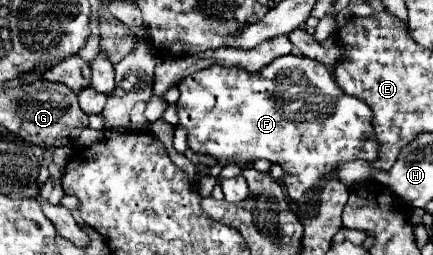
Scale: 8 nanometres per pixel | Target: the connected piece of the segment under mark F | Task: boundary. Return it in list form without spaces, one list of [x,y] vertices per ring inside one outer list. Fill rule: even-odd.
[[[290,53],[290,55],[284,55],[284,57],[276,59],[276,61],[272,61],[270,65],[260,69],[258,73],[250,73],[250,71],[246,71],[242,67],[230,67],[228,69],[228,67],[222,67],[222,65],[212,65],[208,69],[202,69],[202,71],[192,73],[186,79],[182,79],[178,89],[180,89],[180,99],[178,99],[176,107],[178,107],[180,127],[188,129],[188,133],[190,133],[188,135],[188,147],[192,151],[196,151],[196,153],[214,155],[220,165],[228,165],[228,163],[250,165],[256,159],[268,159],[272,163],[278,163],[284,169],[282,185],[284,185],[286,195],[292,203],[298,205],[298,211],[302,211],[302,213],[306,213],[306,211],[310,211],[314,207],[314,203],[318,201],[318,189],[322,187],[322,181],[328,175],[332,175],[340,163],[346,163],[346,161],[352,161],[352,159],[364,159],[364,161],[376,161],[378,159],[378,139],[374,135],[370,107],[364,101],[360,101],[360,99],[352,99],[350,95],[344,95],[344,91],[340,91],[336,87],[336,79],[332,79],[332,71],[324,63],[318,63],[314,59],[306,59],[302,55],[292,55]]]

